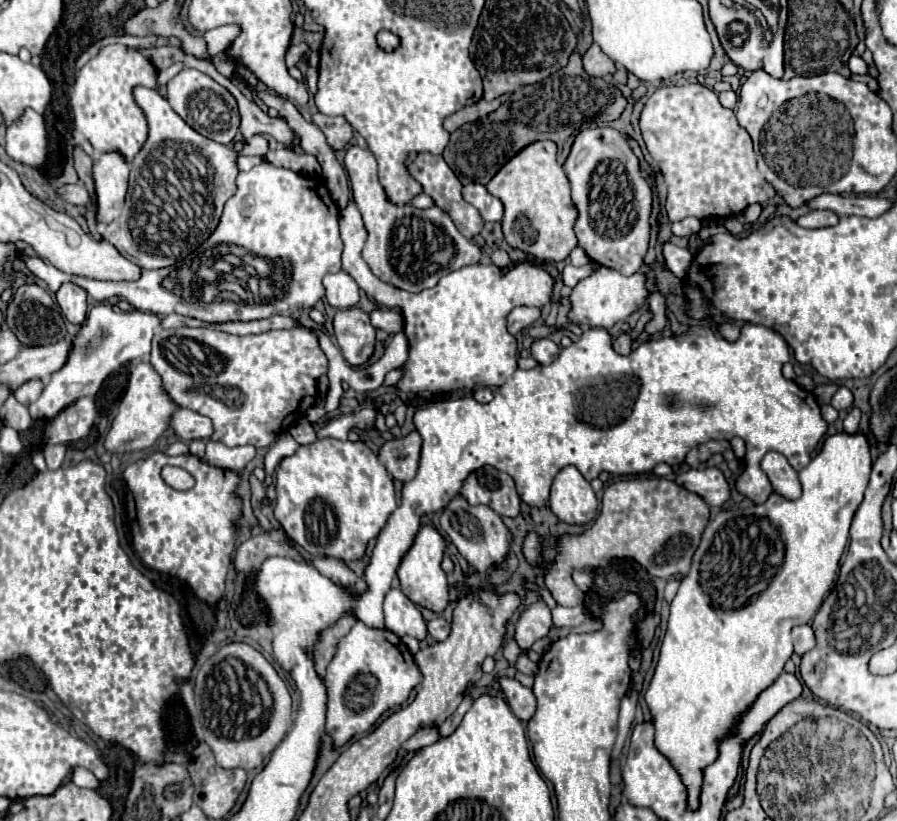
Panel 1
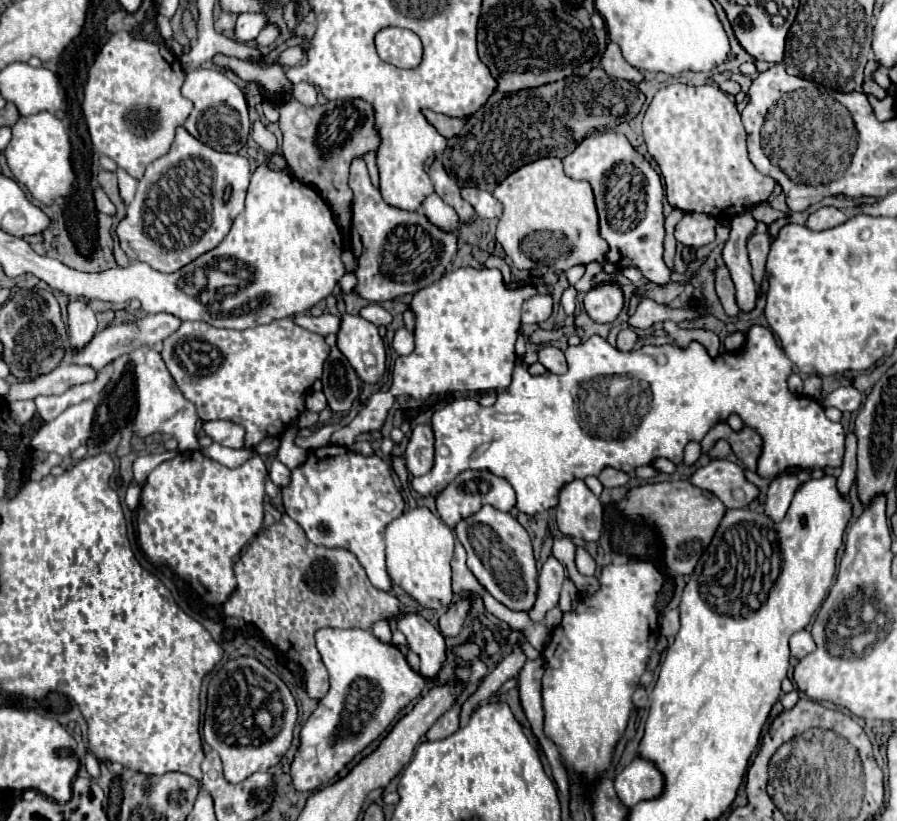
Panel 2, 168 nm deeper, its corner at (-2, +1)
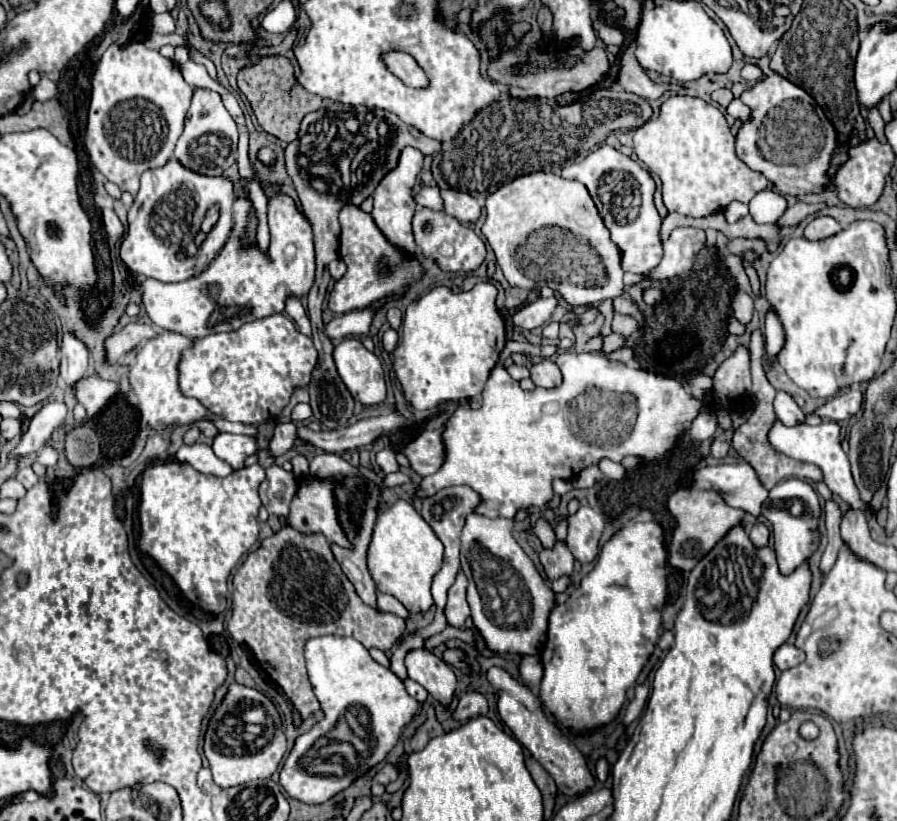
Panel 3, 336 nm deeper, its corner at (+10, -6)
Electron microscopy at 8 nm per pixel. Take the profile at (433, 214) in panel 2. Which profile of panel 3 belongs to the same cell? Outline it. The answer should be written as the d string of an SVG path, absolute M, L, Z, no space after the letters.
M416 208L412 226L414 226L414 240L422 256L436 260L438 268L444 272L474 272L486 260L484 240L470 226L464 226L458 218L446 214L444 210L436 212L430 208Z

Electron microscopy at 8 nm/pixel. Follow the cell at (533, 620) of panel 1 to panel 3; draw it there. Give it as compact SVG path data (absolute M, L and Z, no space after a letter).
M556 540L554 548L544 548L540 552L540 562L548 574L550 580L560 578L562 574L572 574L572 566L574 566L574 556L570 554L566 542Z

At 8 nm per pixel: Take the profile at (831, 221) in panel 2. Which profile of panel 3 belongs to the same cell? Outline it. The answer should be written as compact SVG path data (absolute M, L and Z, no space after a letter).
M818 216L818 218L814 218L814 220L806 226L804 236L806 236L808 240L824 240L824 238L830 238L830 236L838 234L840 230L842 230L842 228L840 228L840 224L838 224L834 218L830 218L830 216Z

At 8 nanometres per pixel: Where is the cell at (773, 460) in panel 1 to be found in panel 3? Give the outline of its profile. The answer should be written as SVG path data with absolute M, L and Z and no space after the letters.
M756 522L754 528L750 530L750 540L752 540L752 544L756 548L768 546L768 542L770 542L770 530L768 530L768 526L762 524L762 522Z

